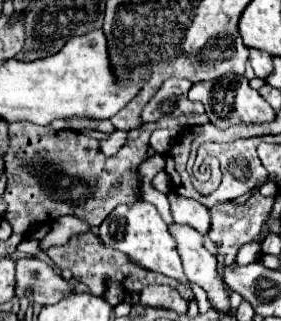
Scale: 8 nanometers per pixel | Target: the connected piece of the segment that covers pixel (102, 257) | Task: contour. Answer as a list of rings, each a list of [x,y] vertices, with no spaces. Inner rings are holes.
[[[93,232],[75,234],[75,236],[69,238],[67,244],[47,248],[47,256],[55,262],[55,266],[57,266],[59,270],[69,270],[75,280],[87,284],[89,290],[91,290],[91,294],[95,294],[95,296],[103,296],[105,290],[107,290],[107,284],[119,284],[127,294],[133,294],[133,292],[139,294],[139,292],[141,292],[145,286],[149,286],[149,284],[167,284],[167,286],[177,288],[179,294],[181,294],[187,302],[191,302],[191,300],[195,298],[195,294],[193,294],[193,290],[191,290],[189,284],[181,284],[181,282],[175,280],[175,278],[167,278],[167,276],[163,276],[163,274],[155,274],[155,272],[151,272],[151,270],[147,270],[147,268],[141,268],[137,262],[133,262],[133,260],[131,260],[129,256],[125,256],[123,252],[105,246],[105,244],[101,242],[101,238],[95,236]]]

